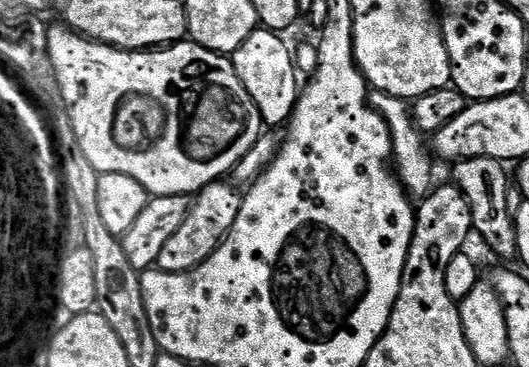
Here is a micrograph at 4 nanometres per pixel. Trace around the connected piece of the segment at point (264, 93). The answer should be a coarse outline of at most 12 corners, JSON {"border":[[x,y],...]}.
{"border":[[256,29],[232,55],[263,123],[289,123],[300,93],[281,33]]}

